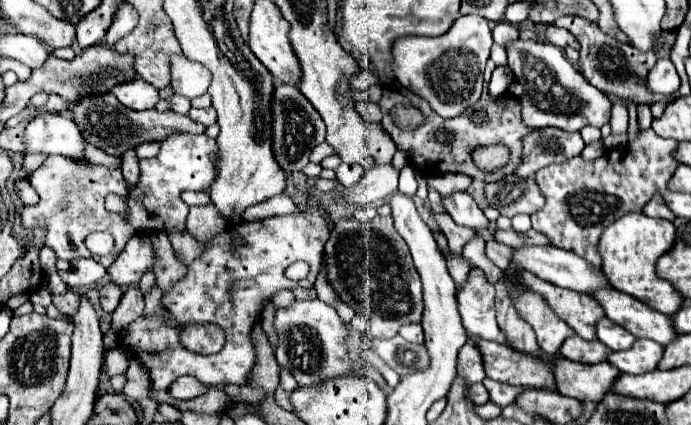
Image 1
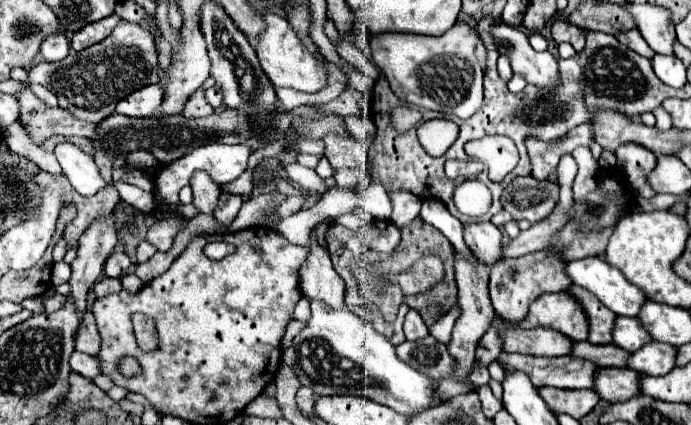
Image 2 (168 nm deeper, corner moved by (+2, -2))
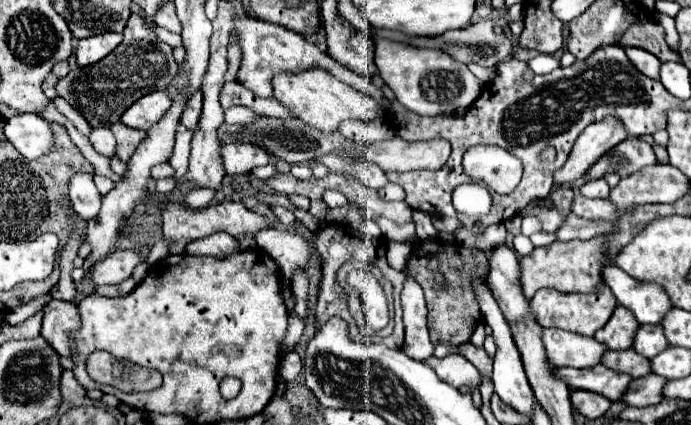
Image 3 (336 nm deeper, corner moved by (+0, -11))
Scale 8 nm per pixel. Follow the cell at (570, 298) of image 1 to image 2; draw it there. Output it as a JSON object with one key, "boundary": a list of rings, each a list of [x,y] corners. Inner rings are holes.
{"boundary":[[[571,284],[567,286],[567,292],[579,302],[585,312],[585,318],[589,322],[589,342],[609,344],[613,318],[617,318],[617,314],[613,314],[613,310],[609,310],[607,306],[601,306],[601,302],[597,302],[597,298],[593,298],[593,294],[589,294],[587,290],[581,290]]]}

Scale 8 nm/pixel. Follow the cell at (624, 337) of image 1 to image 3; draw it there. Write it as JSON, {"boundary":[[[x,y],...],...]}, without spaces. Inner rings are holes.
{"boundary":[[[641,325],[639,327],[639,331],[635,335],[633,349],[639,351],[643,357],[653,359],[655,355],[665,351],[667,347],[669,347],[669,341],[667,341],[661,325]]]}

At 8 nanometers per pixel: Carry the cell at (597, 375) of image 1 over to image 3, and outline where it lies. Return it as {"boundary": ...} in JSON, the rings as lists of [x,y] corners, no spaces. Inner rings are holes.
{"boundary":[[[649,373],[645,377],[633,379],[631,387],[627,389],[623,401],[631,407],[649,407],[649,405],[657,405],[663,401],[663,387],[665,387],[667,379]]]}

